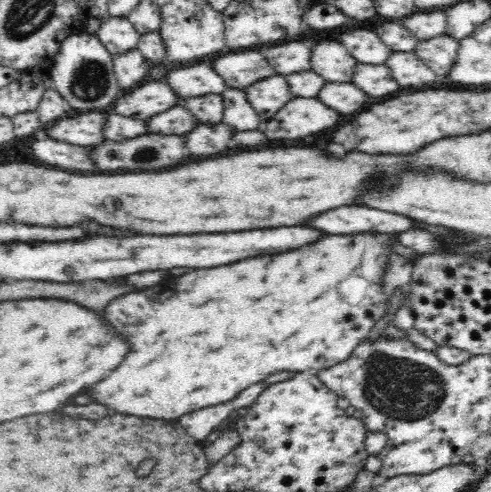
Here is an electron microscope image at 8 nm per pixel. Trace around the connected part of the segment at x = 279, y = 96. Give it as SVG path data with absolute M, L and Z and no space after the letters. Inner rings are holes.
M270 76L266 80L259 80L246 88L246 96L262 120L272 118L286 102L294 98L284 76Z

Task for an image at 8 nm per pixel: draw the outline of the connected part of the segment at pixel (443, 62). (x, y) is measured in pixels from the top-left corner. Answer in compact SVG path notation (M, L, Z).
M450 35L421 40L416 46L416 56L420 56L436 74L444 79L448 76L452 62L456 62L460 43Z

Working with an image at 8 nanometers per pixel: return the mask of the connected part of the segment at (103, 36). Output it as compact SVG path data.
M108 17L98 28L96 35L112 56L136 49L141 37L127 17Z

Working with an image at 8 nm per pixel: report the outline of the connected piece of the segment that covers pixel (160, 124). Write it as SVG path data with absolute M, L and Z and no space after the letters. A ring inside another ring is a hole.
M174 106L168 112L156 114L156 118L152 116L148 120L148 128L154 134L188 134L190 130L196 128L196 118L192 118L192 112L182 108L182 106Z

